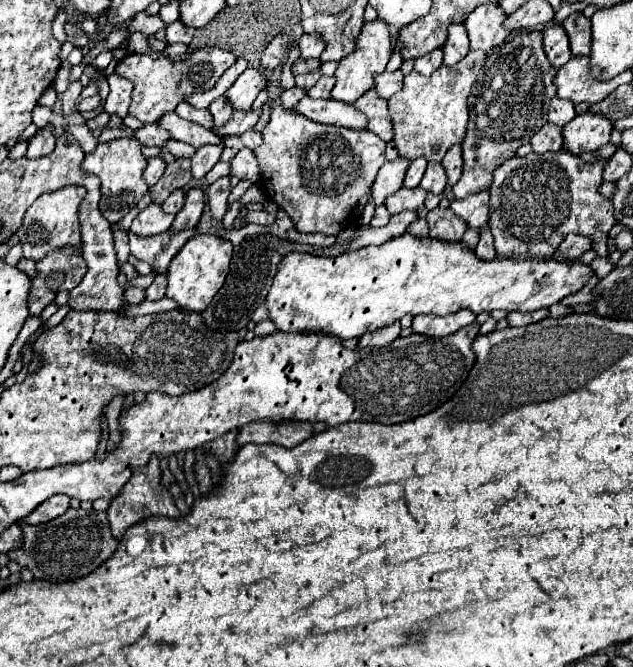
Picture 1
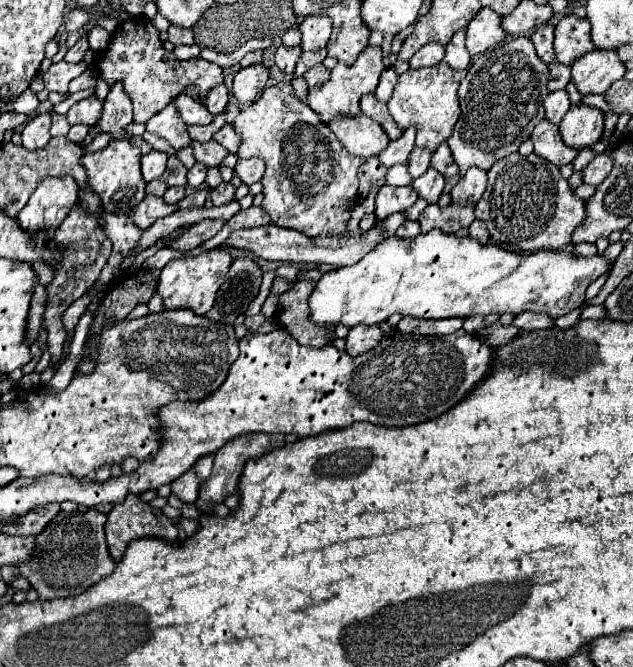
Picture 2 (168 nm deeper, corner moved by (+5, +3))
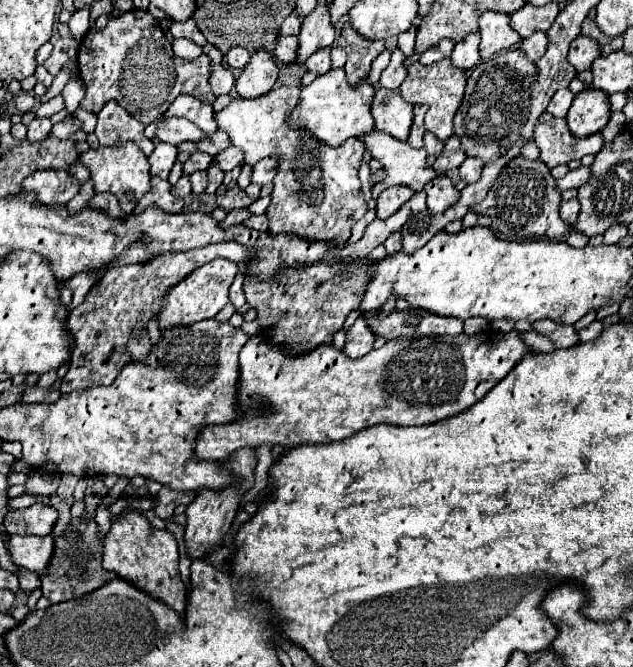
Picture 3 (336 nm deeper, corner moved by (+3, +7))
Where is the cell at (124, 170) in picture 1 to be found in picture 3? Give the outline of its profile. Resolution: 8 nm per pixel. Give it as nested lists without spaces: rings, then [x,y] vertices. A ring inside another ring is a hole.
[[[126,144],[122,148],[96,148],[96,150],[88,150],[84,154],[80,154],[80,162],[90,170],[92,174],[92,182],[94,182],[94,190],[100,192],[112,192],[118,202],[120,208],[130,214],[134,210],[134,206],[138,204],[138,200],[150,190],[150,164],[146,154],[136,146],[136,144]]]

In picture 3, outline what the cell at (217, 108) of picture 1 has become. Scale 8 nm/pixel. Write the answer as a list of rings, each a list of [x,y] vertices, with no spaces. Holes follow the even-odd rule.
[[[206,44],[204,48],[204,54],[210,56],[210,62],[212,62],[212,78],[210,78],[210,86],[212,86],[212,92],[216,96],[222,96],[222,94],[230,94],[232,86],[234,86],[234,76],[228,68],[222,66],[222,54],[218,48],[214,48],[214,44]]]

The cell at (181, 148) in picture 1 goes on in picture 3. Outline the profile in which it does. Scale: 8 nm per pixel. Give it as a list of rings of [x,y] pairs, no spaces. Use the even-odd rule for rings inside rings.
[[[194,152],[186,162],[184,162],[184,172],[186,174],[192,174],[196,170],[206,170],[212,162],[212,156],[210,154],[204,154],[204,152]]]

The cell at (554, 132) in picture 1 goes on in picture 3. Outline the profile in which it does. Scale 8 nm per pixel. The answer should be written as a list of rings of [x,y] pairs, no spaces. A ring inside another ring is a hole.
[[[548,112],[538,118],[534,140],[540,148],[540,160],[546,162],[550,168],[568,164],[570,160],[580,160],[586,154],[596,154],[604,144],[600,134],[592,134],[582,140],[574,138],[564,118],[550,116]]]

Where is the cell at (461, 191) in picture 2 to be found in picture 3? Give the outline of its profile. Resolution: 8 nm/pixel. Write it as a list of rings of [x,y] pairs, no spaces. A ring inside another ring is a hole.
[[[466,158],[464,164],[458,168],[458,172],[460,172],[460,180],[464,180],[466,184],[478,180],[478,176],[482,174],[482,168],[484,168],[484,162],[482,162],[482,160]]]

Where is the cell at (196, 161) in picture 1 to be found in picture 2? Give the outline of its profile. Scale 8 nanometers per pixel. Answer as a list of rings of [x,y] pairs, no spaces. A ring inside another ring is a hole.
[[[198,162],[194,168],[190,168],[190,170],[188,170],[188,184],[190,184],[192,188],[202,186],[204,180],[206,180],[206,170],[208,170],[208,168],[204,168],[204,164],[200,164],[200,162]]]

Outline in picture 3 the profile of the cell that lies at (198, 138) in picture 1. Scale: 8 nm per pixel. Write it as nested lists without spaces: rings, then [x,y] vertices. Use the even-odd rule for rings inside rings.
[[[230,146],[230,148],[222,150],[222,152],[218,152],[218,156],[214,156],[214,164],[218,164],[218,166],[222,168],[222,172],[228,172],[228,170],[232,170],[234,166],[244,164],[242,152],[240,152],[238,148]]]

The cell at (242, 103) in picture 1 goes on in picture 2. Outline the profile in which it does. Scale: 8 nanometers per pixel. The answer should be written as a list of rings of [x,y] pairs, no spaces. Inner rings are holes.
[[[252,64],[248,68],[242,68],[236,76],[234,76],[234,86],[232,86],[232,94],[236,96],[238,102],[252,102],[256,100],[256,96],[264,90],[266,82],[270,78],[270,70],[264,64]]]

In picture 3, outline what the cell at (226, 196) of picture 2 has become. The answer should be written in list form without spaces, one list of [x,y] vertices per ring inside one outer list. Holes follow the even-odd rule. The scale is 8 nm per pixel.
[[[234,186],[234,188],[228,188],[226,194],[216,196],[216,202],[218,202],[220,210],[228,212],[228,210],[234,210],[234,208],[248,208],[252,204],[252,198],[248,198],[242,188]]]

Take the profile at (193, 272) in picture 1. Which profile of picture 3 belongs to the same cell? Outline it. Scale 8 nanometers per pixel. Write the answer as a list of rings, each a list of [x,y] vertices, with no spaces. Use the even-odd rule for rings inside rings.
[[[212,260],[210,264],[204,264],[202,268],[194,270],[186,280],[180,280],[166,292],[162,298],[162,312],[158,314],[160,328],[170,328],[178,324],[194,324],[206,318],[214,318],[226,304],[228,304],[228,288],[234,282],[234,276],[238,274],[238,264],[232,260]]]

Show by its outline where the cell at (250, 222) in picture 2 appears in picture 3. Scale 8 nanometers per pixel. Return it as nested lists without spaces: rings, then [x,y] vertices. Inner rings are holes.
[[[252,214],[248,220],[242,222],[244,226],[252,228],[252,230],[260,230],[260,232],[266,232],[268,230],[268,216],[266,214]]]

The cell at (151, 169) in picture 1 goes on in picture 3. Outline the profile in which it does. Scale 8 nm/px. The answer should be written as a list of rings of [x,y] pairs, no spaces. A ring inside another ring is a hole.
[[[158,144],[154,148],[154,152],[148,156],[150,160],[150,174],[152,176],[158,176],[158,178],[166,178],[176,162],[176,146],[172,144]]]

